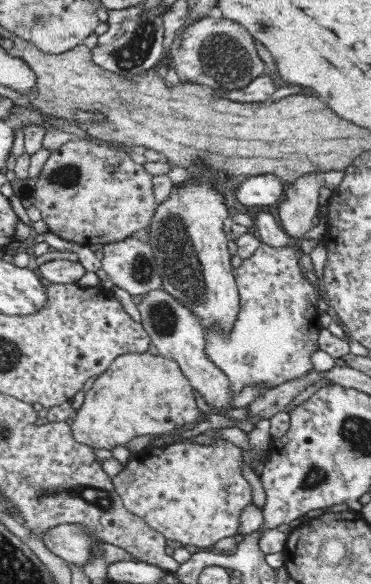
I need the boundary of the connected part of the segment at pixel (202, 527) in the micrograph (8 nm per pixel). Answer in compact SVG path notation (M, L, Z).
M219 438L213 445L186 442L145 447L137 454L132 453L122 471L111 477L111 482L124 507L167 539L198 548L213 547L223 537L237 535L243 507L252 503L251 487L240 470L242 457L238 445Z

